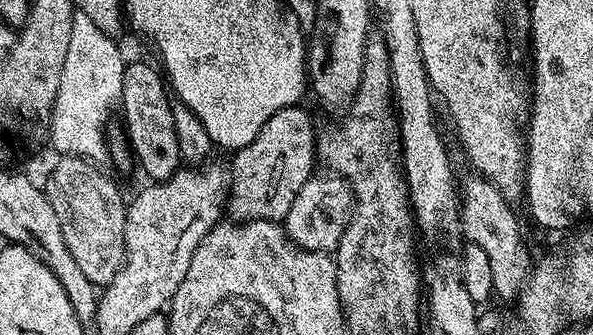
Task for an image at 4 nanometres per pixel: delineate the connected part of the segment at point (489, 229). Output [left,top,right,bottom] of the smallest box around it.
[460,174,532,301]

